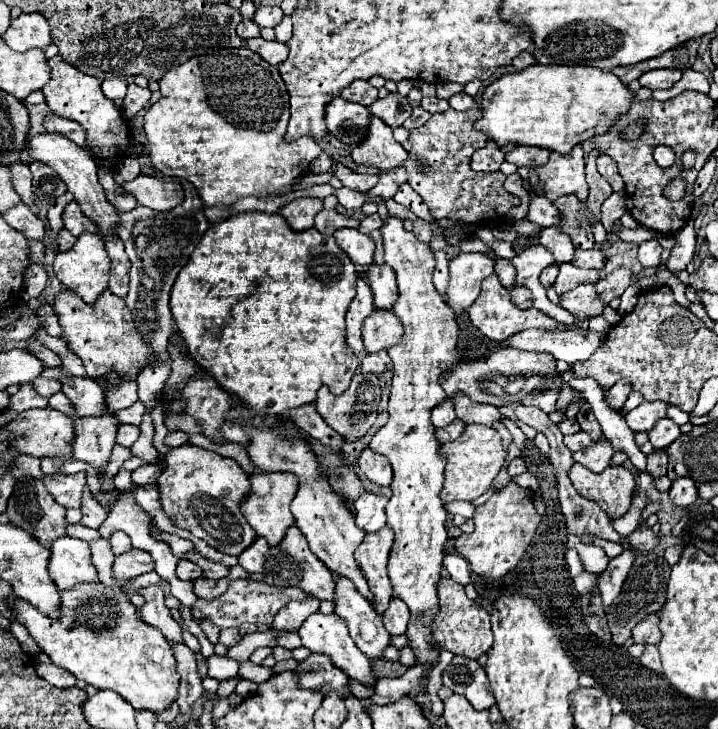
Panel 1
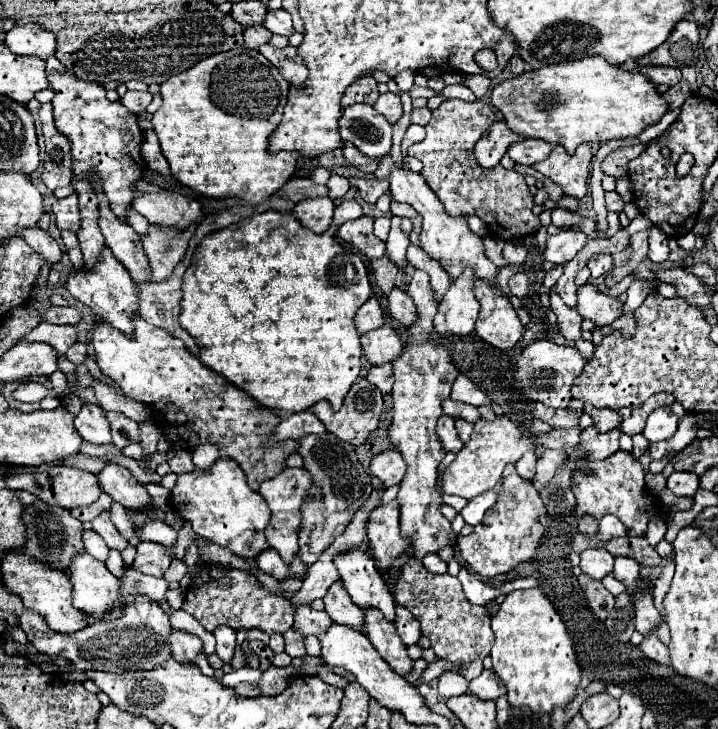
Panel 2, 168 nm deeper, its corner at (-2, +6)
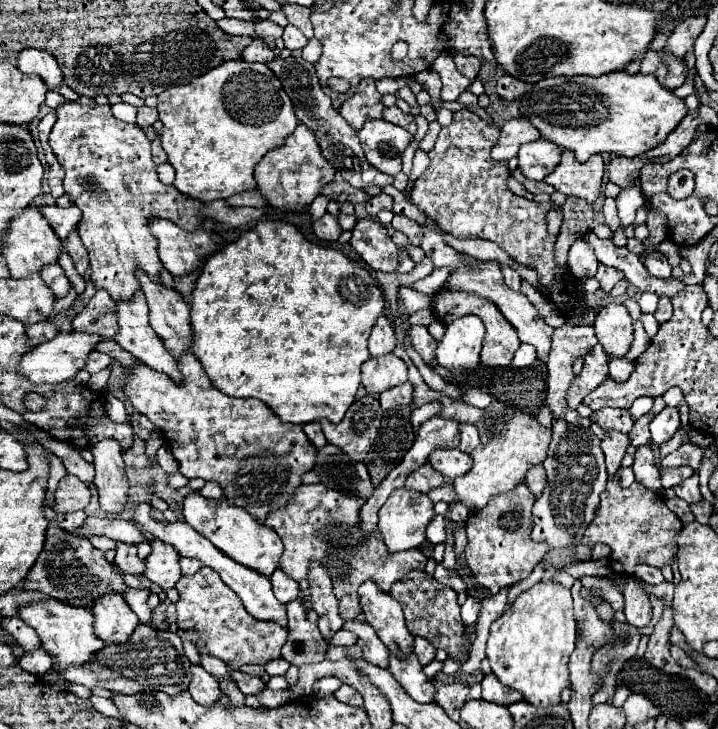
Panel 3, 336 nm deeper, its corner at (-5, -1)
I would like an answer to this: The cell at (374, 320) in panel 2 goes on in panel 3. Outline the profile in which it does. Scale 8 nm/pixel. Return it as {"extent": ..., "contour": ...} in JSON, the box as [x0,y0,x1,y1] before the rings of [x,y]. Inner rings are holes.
{"extent":[368,316,394,356],"contour":[[[378,316],[368,340],[368,350],[372,356],[388,354],[394,350],[394,328],[386,316]]]}

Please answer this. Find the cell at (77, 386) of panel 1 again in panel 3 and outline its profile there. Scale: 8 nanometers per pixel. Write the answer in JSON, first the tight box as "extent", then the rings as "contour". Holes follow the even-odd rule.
{"extent":[92,440,128,512],"contour":[[[100,440],[92,446],[94,454],[94,484],[100,494],[100,506],[106,512],[120,512],[128,498],[128,480],[122,462],[122,450],[116,440]]]}

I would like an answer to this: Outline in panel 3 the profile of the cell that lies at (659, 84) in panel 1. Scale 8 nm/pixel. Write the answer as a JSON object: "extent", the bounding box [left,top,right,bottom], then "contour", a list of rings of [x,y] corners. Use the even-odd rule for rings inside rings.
{"extent":[642,52,686,90],"contour":[[[646,52],[644,60],[642,60],[642,74],[654,74],[658,78],[658,82],[668,88],[674,90],[678,86],[684,84],[686,80],[686,64],[682,58],[672,56],[672,54],[664,54],[664,52]]]}

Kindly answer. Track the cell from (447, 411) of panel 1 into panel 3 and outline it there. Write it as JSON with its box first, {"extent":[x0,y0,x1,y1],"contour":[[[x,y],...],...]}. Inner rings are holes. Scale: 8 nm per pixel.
{"extent":[430,448,472,478],"contour":[[[438,448],[438,452],[430,454],[430,460],[434,470],[438,470],[440,474],[446,474],[448,478],[456,478],[462,476],[470,470],[472,466],[472,458],[470,454],[462,452],[460,448]]]}

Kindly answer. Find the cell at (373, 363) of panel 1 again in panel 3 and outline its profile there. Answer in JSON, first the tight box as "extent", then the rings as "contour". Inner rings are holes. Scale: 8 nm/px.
{"extent":[378,382,412,410],"contour":[[[406,382],[406,384],[400,384],[400,386],[394,386],[394,388],[388,388],[386,392],[382,392],[378,396],[380,404],[384,410],[390,410],[394,406],[400,406],[400,404],[410,404],[412,402],[412,384]]]}

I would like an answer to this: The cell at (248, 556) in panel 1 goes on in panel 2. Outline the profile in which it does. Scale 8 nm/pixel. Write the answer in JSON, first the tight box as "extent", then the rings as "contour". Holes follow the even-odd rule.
{"extent":[257,549,293,581],"contour":[[[265,549],[257,559],[257,565],[263,573],[267,575],[273,575],[277,581],[283,581],[283,579],[289,579],[293,577],[289,567],[283,563],[283,559],[279,557],[279,553],[275,553],[275,549]]]}

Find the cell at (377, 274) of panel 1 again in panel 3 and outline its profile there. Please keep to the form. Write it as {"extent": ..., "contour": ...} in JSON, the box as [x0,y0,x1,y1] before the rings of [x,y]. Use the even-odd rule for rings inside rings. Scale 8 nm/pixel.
{"extent":[408,326,436,364],"contour":[[[410,326],[408,340],[416,348],[416,352],[426,360],[426,364],[432,364],[434,350],[436,350],[436,340],[430,336],[428,328],[426,326]]]}

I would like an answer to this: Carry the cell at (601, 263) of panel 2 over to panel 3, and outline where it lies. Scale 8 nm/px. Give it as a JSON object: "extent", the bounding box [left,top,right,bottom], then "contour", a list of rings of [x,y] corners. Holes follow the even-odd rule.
{"extent":[594,264,624,292],"contour":[[[600,264],[594,278],[600,282],[600,286],[602,286],[604,292],[610,292],[612,286],[614,286],[618,280],[622,280],[624,276],[622,276],[622,272],[618,272],[618,268],[610,268],[610,266],[606,266],[606,264]]]}

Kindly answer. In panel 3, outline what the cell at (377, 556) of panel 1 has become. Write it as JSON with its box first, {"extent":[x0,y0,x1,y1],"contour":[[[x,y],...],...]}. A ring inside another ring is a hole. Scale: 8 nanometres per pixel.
{"extent":[378,488,434,554],"contour":[[[400,488],[390,494],[390,498],[380,508],[378,516],[380,516],[378,530],[382,534],[382,540],[388,546],[388,552],[394,554],[394,552],[416,548],[426,540],[426,526],[434,518],[434,510],[432,510],[432,502],[426,494]]]}

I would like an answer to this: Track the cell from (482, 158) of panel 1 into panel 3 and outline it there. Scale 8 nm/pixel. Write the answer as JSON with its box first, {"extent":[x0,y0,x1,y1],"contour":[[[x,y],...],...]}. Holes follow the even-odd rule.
{"extent":[490,118,540,162],"contour":[[[512,118],[512,120],[504,122],[504,126],[500,130],[500,138],[494,144],[494,148],[490,150],[490,158],[494,162],[510,160],[518,154],[522,144],[534,142],[538,138],[540,138],[540,132],[526,118]]]}

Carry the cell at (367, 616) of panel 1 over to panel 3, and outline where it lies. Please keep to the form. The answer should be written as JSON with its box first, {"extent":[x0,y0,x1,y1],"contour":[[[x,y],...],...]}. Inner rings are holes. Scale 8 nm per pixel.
{"extent":[388,652,434,702],"contour":[[[390,652],[390,666],[388,670],[396,676],[396,680],[402,684],[402,688],[418,702],[434,702],[434,686],[432,680],[426,678],[426,674],[422,672],[422,664],[418,662],[418,658],[414,656],[414,652],[410,654],[392,654]]]}

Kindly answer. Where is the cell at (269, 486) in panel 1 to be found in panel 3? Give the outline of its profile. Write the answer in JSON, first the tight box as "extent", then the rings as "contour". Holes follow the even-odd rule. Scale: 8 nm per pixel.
{"extent":[264,484,428,620],"contour":[[[302,484],[298,486],[298,492],[290,498],[290,504],[286,504],[286,508],[278,508],[278,512],[270,512],[270,516],[264,520],[266,526],[276,530],[276,534],[284,544],[284,552],[280,556],[280,568],[300,584],[300,598],[304,600],[308,610],[310,610],[310,600],[306,594],[308,588],[306,578],[308,578],[310,560],[320,560],[328,566],[330,576],[334,580],[334,596],[340,602],[342,620],[356,618],[362,612],[356,590],[364,580],[374,580],[382,592],[390,592],[392,584],[402,576],[406,576],[406,572],[424,570],[428,558],[420,552],[420,548],[390,554],[386,552],[386,544],[382,544],[382,536],[378,530],[374,530],[370,538],[362,536],[360,528],[356,526],[358,510],[362,504],[364,500],[358,500],[358,496],[346,496],[334,492],[324,484]],[[342,570],[350,570],[344,582],[340,580]]]}

